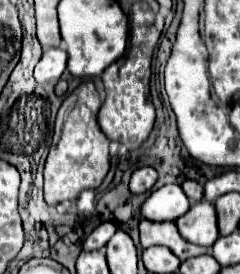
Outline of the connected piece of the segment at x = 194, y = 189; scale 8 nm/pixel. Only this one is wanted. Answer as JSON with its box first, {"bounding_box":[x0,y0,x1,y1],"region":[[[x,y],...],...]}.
{"bounding_box":[182,180,202,202],"region":[[[186,180],[182,184],[182,188],[184,188],[186,196],[190,198],[190,202],[200,202],[200,198],[202,198],[202,186],[196,180]]]}

